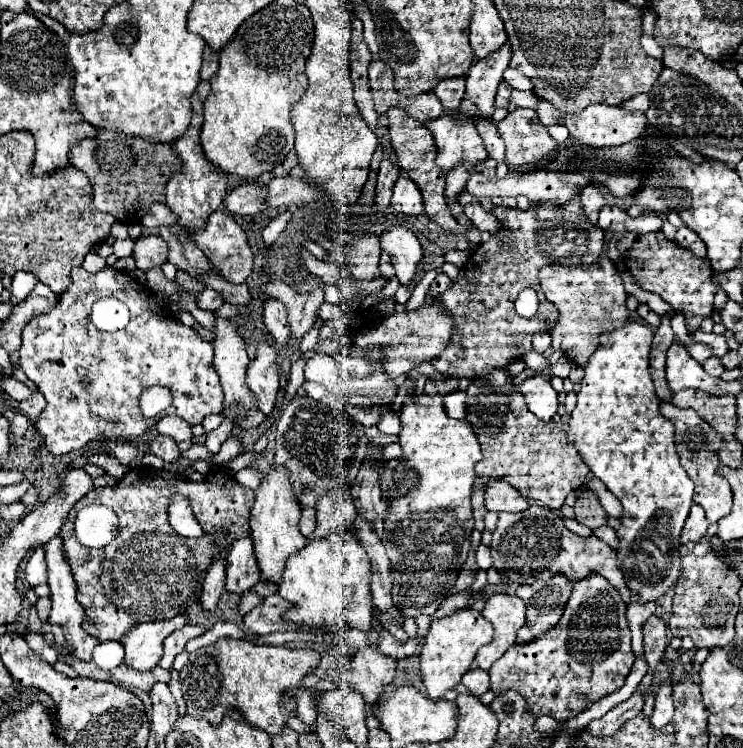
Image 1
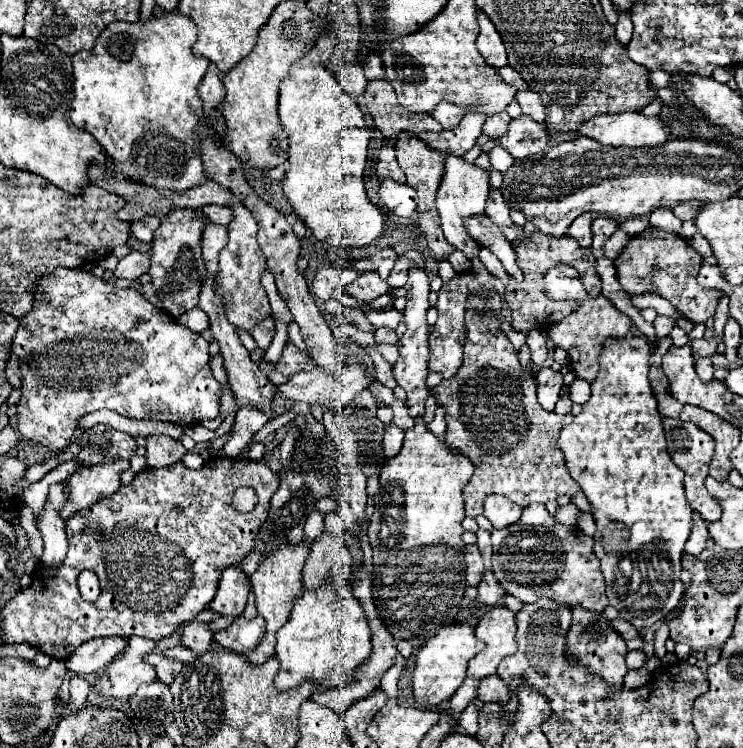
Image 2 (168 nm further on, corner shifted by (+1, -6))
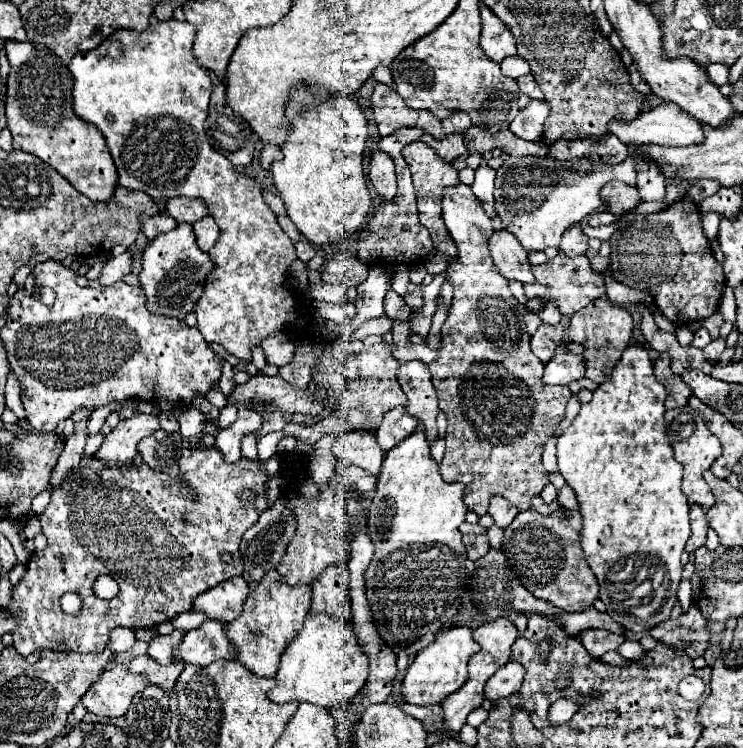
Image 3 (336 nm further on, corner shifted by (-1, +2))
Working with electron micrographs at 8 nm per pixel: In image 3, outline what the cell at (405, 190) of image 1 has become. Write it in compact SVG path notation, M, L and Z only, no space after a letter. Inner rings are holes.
M374 152L368 168L368 178L374 184L376 192L384 200L394 200L396 196L396 174L394 174L394 164L388 154L384 152Z

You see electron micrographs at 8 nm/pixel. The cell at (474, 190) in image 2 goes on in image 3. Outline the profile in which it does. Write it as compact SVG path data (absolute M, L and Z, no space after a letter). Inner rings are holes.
M458 184L458 186L450 186L446 188L444 196L442 196L442 218L444 218L444 224L452 236L452 240L456 242L458 246L458 262L454 262L450 268L448 268L448 280L454 284L454 298L452 298L452 306L450 306L450 314L442 326L442 340L444 340L444 348L438 352L438 364L440 366L452 366L452 364L460 364L460 366L470 366L474 364L466 376L462 378L456 378L456 376L450 376L450 378L434 378L434 388L436 388L436 396L438 396L438 402L440 402L440 408L446 412L446 418L448 418L448 432L446 432L446 452L444 452L444 458L442 458L442 464L440 464L440 472L442 472L442 478L444 480L456 480L456 482L462 482L466 486L464 490L464 502L468 506L468 510L476 512L476 514L486 514L488 510L488 500L490 496L504 496L508 498L518 510L528 510L530 508L530 500L534 496L538 496L542 492L542 488L550 482L548 480L548 472L544 470L542 466L542 452L544 452L544 444L550 436L554 436L558 424L564 420L564 410L566 410L566 404L568 404L568 398L572 396L572 392L566 388L566 386L546 386L542 382L542 370L544 370L544 364L532 354L530 350L530 336L528 332L524 330L524 320L522 316L518 316L518 308L516 306L510 306L510 304L516 304L516 298L510 294L508 290L508 284L506 284L506 278L498 272L498 268L494 268L494 260L490 256L490 250L488 250L488 238L490 234L494 232L492 228L492 222L490 218L486 216L484 208L482 208L482 202L474 196L472 188L466 186L466 184Z

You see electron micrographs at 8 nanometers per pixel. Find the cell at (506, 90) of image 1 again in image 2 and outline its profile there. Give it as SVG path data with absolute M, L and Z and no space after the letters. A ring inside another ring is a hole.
M506 112L496 114L496 116L492 116L492 118L486 118L486 122L484 122L484 126L482 126L482 132L484 132L488 138L498 140L500 136L506 134L508 122L510 122L510 116L508 116Z

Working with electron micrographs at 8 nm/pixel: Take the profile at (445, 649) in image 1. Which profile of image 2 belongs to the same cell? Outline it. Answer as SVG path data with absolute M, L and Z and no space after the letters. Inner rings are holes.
M452 624L438 630L416 654L416 666L412 674L412 692L420 708L434 708L444 700L450 700L452 694L460 688L466 678L466 666L470 658L484 650L484 644L476 640L474 628L468 624Z

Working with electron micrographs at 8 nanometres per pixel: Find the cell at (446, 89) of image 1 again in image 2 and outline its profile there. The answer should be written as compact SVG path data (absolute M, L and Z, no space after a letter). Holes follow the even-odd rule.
M442 102L432 112L432 118L438 120L444 130L452 130L452 128L456 128L460 124L460 120L464 118L464 114L466 114L464 108L454 106L454 104L448 104L448 102Z

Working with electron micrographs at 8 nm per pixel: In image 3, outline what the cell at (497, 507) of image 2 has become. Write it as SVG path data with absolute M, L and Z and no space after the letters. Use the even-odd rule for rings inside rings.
M494 496L494 498L490 498L488 514L494 518L496 526L506 528L514 520L514 516L518 514L518 508L514 508L504 496Z

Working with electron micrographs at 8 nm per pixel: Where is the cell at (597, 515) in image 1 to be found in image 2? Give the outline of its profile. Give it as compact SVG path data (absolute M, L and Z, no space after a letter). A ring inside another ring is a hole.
M568 504L568 506L558 506L556 508L556 522L560 524L566 524L566 526L576 526L576 516L580 514L580 510L574 506L574 504Z

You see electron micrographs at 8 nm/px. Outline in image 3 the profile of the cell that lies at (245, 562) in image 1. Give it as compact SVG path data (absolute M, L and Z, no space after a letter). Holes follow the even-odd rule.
M234 576L216 588L206 590L194 600L194 610L206 612L208 618L232 622L240 616L248 596L248 582L242 576Z

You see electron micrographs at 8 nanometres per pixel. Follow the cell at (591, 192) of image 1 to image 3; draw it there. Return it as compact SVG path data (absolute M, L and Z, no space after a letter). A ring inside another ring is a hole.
M576 224L574 228L566 230L566 236L562 236L560 242L560 250L570 258L580 256L588 250L588 236L582 232L582 224Z

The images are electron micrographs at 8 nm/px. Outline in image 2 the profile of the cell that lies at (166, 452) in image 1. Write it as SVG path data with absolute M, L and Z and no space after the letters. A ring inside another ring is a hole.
M164 434L146 438L146 464L150 468L164 468L176 464L184 454L186 448L180 444L180 440L174 440Z

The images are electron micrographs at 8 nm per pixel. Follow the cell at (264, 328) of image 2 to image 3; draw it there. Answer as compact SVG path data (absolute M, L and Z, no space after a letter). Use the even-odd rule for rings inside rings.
M276 332L274 336L266 336L266 340L262 340L260 346L262 346L264 354L266 354L268 364L284 366L286 362L292 360L294 344L292 344L290 336L284 334L284 332Z

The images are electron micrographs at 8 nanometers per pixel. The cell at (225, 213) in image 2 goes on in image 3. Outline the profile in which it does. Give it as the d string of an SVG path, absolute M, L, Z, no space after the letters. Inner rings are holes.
M178 196L178 198L170 198L166 202L166 214L172 216L176 222L194 224L196 220L204 218L210 212L208 212L204 200L190 200L188 196Z

